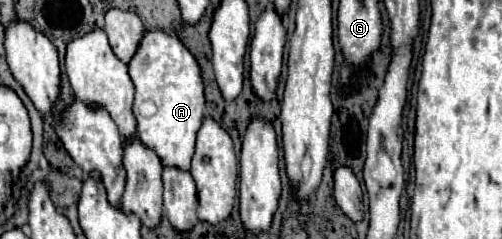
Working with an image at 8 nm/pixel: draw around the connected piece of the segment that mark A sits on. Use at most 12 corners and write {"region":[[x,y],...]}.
{"region":[[145,33],[129,75],[143,145],[189,169],[201,71],[177,37]]}

